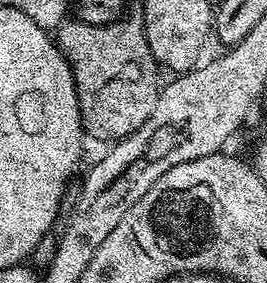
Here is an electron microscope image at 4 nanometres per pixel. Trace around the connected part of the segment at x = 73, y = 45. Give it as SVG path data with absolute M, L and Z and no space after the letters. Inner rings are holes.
M123 17L112 25L64 21L56 28L56 42L74 74L78 104L82 110L82 118L87 124L102 123L103 133L110 141L117 141L136 133L136 129L140 129L140 125L144 125L144 121L152 117L152 109L156 109L160 90L160 68L148 49L146 33L137 18Z

